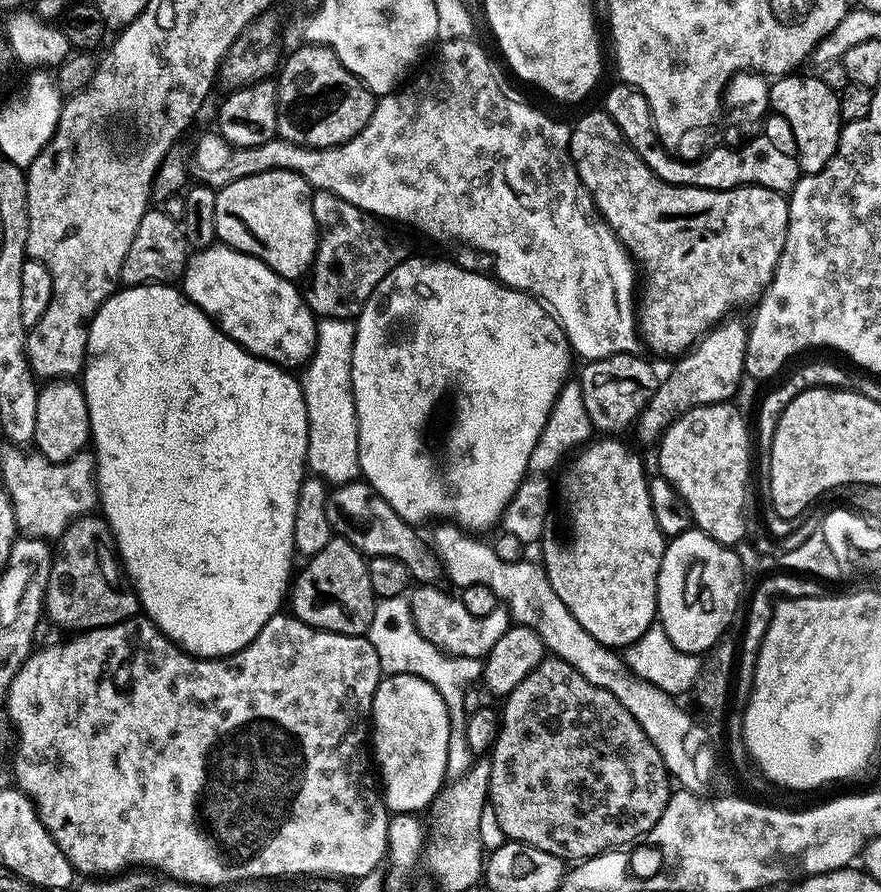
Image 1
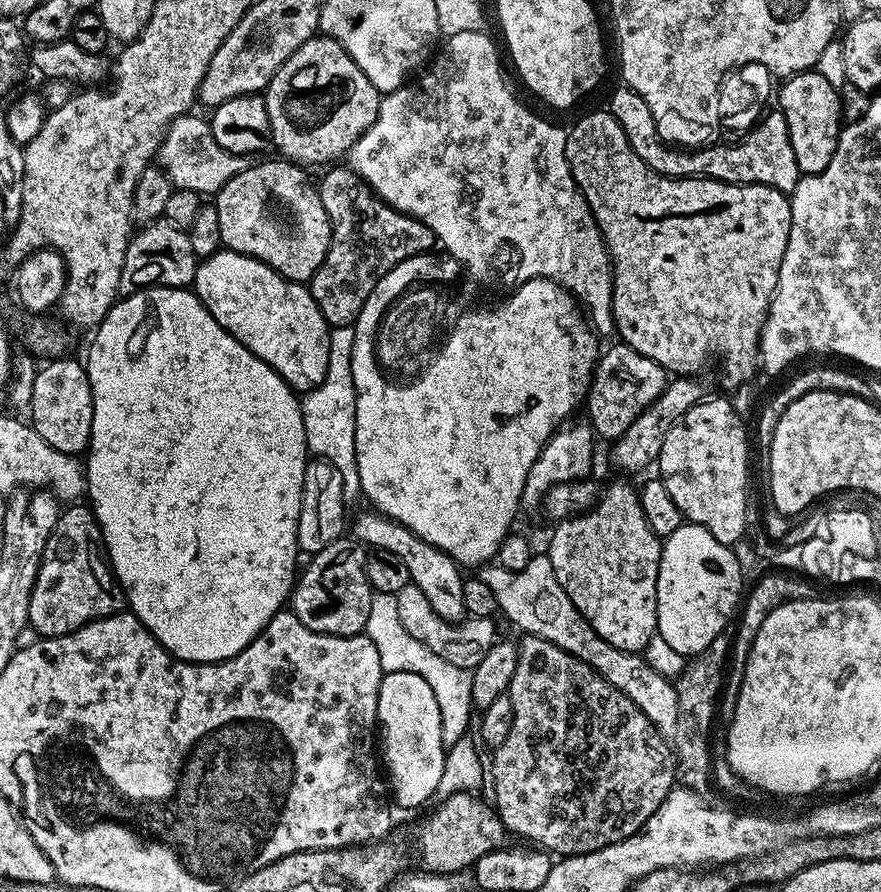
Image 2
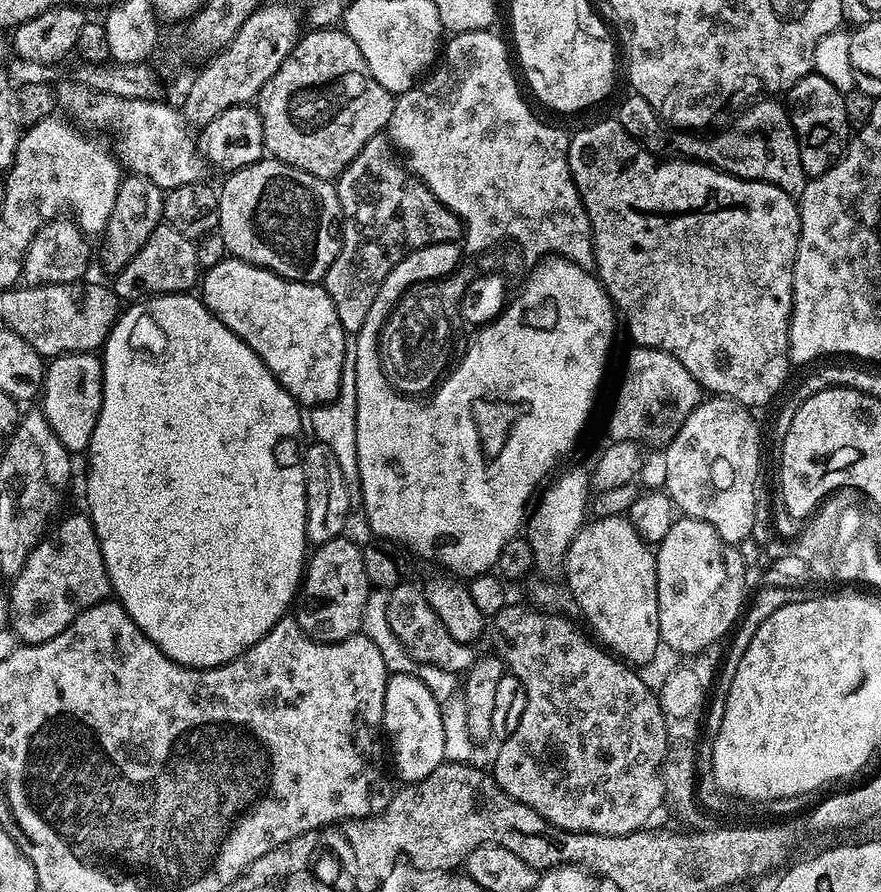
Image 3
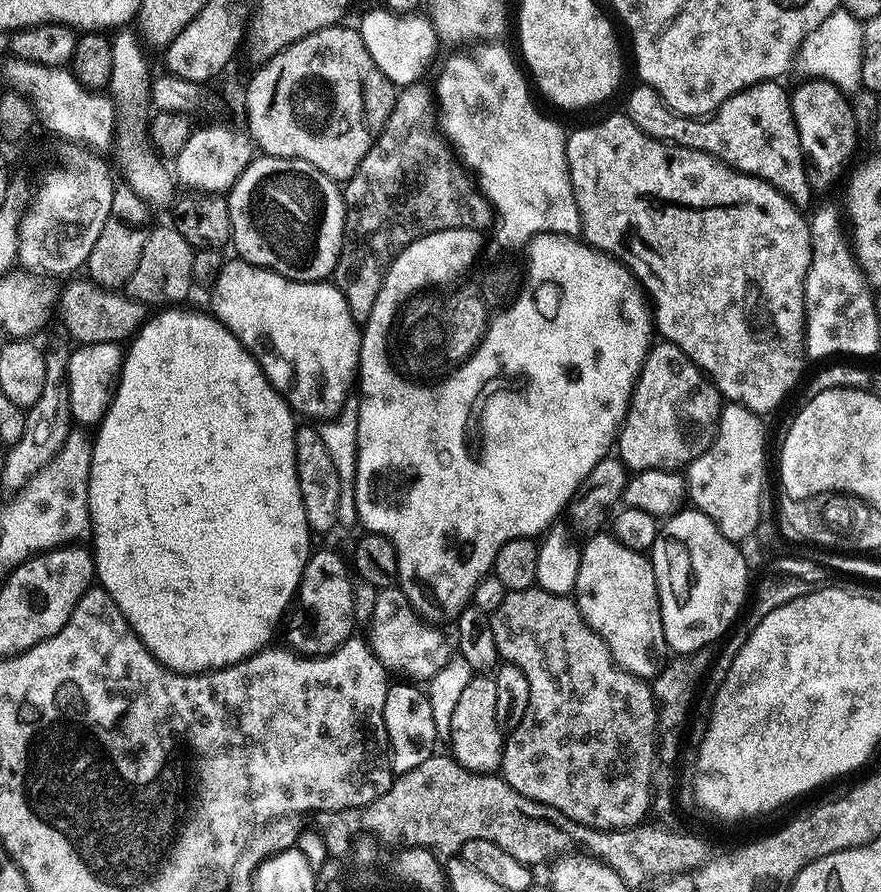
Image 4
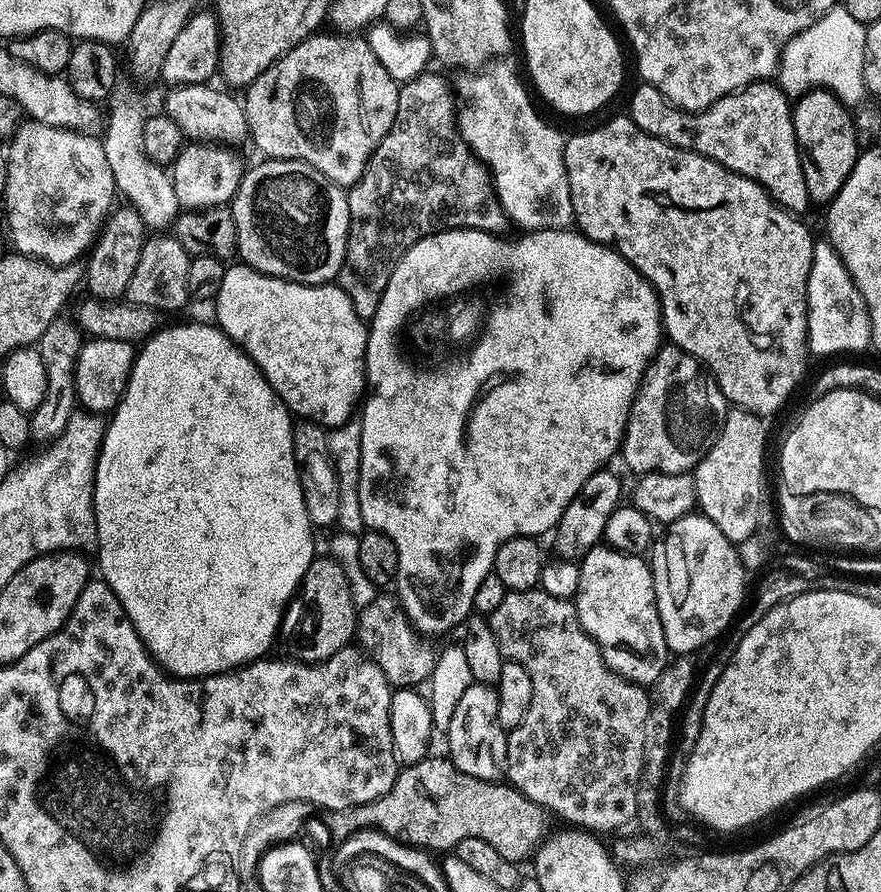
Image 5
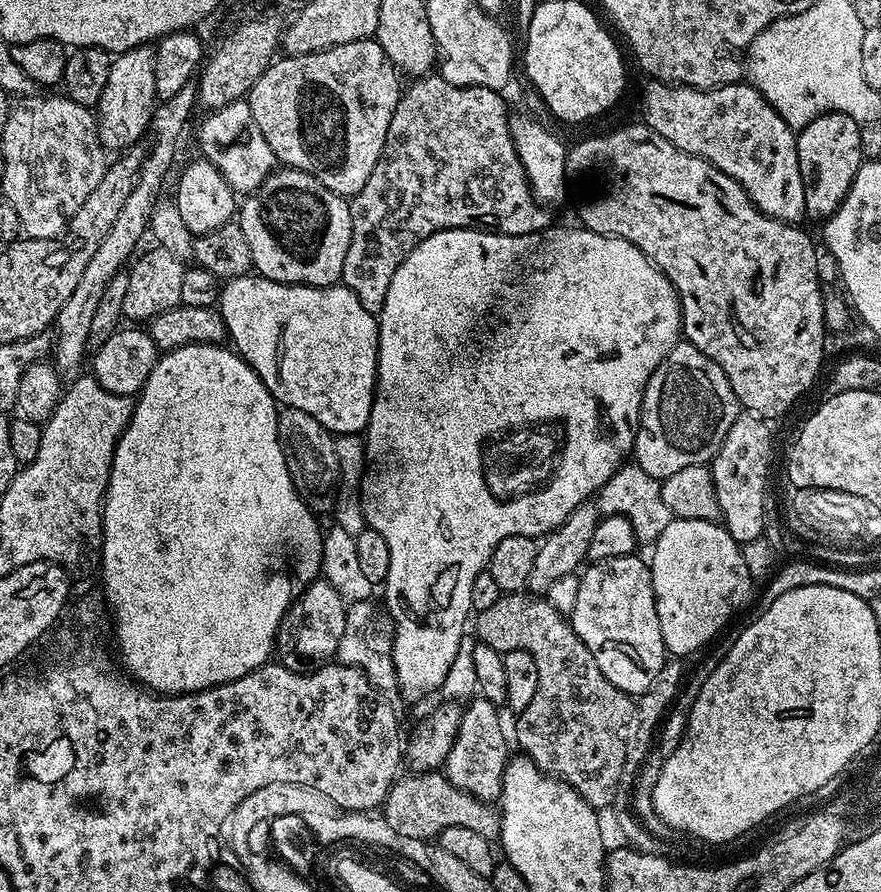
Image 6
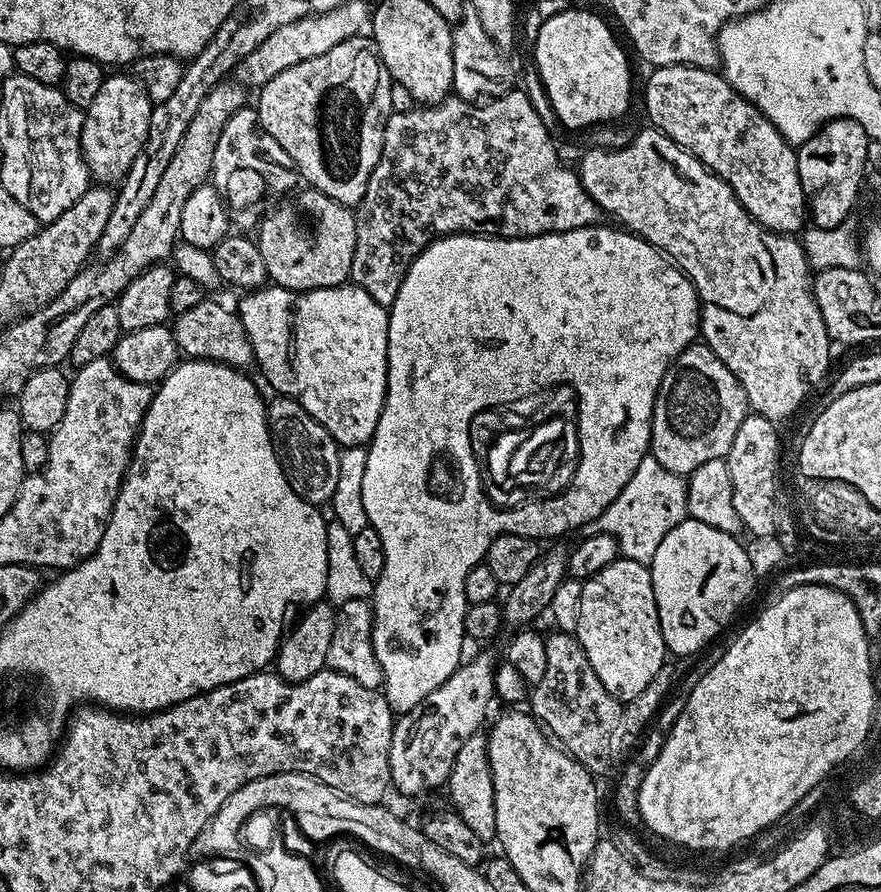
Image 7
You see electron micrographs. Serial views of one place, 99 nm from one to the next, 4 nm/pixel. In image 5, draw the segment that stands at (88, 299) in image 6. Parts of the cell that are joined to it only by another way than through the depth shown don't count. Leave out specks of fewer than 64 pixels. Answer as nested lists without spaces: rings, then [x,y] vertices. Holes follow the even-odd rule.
[[[68,314],[57,316],[50,326],[40,336],[38,347],[42,354],[42,362],[46,366],[46,398],[42,398],[42,406],[38,406],[30,413],[33,441],[44,440],[51,442],[62,434],[66,428],[66,422],[70,422],[72,413],[77,407],[76,399],[76,363],[80,348],[86,342],[85,333],[79,323],[72,320]]]

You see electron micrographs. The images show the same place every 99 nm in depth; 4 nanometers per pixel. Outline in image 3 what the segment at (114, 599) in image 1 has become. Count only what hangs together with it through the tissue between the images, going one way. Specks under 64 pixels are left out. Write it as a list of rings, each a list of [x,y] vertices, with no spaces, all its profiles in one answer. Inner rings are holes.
[[[87,514],[68,516],[55,528],[56,525],[32,551],[30,558],[26,558],[26,566],[22,566],[11,583],[8,624],[24,644],[41,644],[54,639],[80,612],[101,604],[112,592],[92,517]]]

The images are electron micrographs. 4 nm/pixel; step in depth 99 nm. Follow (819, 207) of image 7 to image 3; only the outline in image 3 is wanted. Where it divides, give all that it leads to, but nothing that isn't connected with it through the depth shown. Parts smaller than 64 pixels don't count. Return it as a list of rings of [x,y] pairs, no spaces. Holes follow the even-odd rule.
[[[815,74],[803,76],[786,93],[786,107],[792,117],[792,129],[796,131],[805,177],[820,176],[830,170],[848,147],[850,125],[846,118],[844,97],[845,93],[839,92],[834,82]]]

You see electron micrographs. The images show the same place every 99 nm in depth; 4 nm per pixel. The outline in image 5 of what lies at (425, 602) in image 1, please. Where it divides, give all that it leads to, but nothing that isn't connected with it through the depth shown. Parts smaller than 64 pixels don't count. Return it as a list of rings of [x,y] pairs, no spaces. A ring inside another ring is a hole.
[[[377,594],[374,602],[359,609],[356,617],[355,639],[358,644],[360,640],[359,647],[364,655],[375,662],[378,670],[382,670],[382,674],[386,674],[388,683],[393,689],[416,688],[431,680],[437,653],[434,648],[432,652],[431,646],[428,645],[431,643],[421,638],[416,629],[412,627],[399,599],[392,594],[384,595],[388,594]]]

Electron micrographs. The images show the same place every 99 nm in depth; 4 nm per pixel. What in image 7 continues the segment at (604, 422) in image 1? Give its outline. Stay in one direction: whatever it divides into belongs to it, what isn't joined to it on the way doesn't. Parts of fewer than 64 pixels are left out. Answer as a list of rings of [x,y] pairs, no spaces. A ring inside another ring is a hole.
[[[694,342],[673,362],[668,373],[662,378],[662,386],[654,402],[654,414],[650,418],[652,447],[650,455],[658,460],[666,470],[683,478],[706,462],[723,460],[728,455],[730,446],[734,446],[734,434],[738,434],[738,426],[750,415],[746,390],[738,382],[738,378],[703,342]]]

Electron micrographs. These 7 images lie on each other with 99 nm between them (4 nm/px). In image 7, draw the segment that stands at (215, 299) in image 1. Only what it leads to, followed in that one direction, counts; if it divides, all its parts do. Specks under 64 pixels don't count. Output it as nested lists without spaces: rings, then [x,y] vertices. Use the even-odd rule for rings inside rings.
[[[345,282],[333,288],[319,288],[309,292],[295,292],[289,288],[277,288],[265,286],[247,293],[248,296],[238,307],[238,315],[249,336],[250,344],[253,346],[253,361],[255,367],[260,367],[262,375],[268,379],[268,384],[273,388],[273,393],[288,396],[296,400],[310,418],[314,418],[324,427],[330,435],[335,438],[336,443],[345,448],[355,448],[367,445],[372,439],[374,430],[378,426],[378,418],[382,418],[384,399],[386,398],[386,382],[388,381],[388,329],[390,327],[389,309],[383,308],[366,290],[362,290],[357,284]]]

